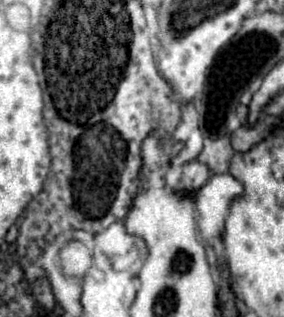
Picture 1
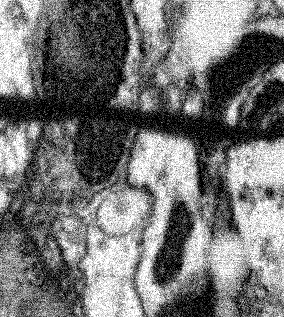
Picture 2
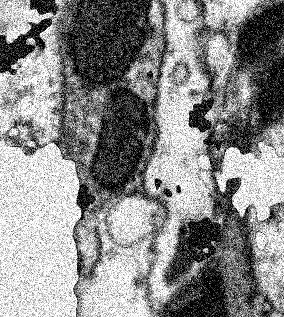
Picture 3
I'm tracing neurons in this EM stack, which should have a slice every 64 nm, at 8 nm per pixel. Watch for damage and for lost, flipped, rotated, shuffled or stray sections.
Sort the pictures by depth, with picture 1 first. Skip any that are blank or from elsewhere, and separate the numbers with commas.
1, 2, 3

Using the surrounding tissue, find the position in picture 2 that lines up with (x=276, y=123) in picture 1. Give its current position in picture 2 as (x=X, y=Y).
(x=275, y=118)

